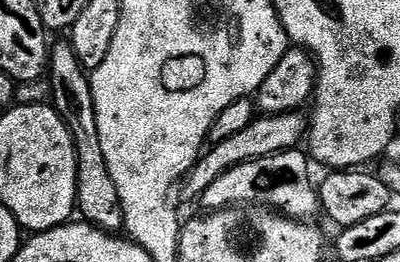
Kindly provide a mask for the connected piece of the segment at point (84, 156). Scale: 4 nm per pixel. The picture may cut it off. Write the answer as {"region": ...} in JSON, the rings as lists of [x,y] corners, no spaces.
{"region":[[[69,42],[54,43],[50,52],[48,78],[52,85],[52,104],[58,116],[66,122],[78,158],[76,173],[76,193],[78,202],[76,211],[85,222],[102,231],[118,233],[123,230],[124,209],[120,205],[120,193],[116,193],[116,184],[112,182],[112,173],[108,173],[108,161],[104,161],[104,148],[100,145],[100,129],[96,125],[96,109],[92,101],[90,77],[85,67],[80,65],[74,48]]]}

